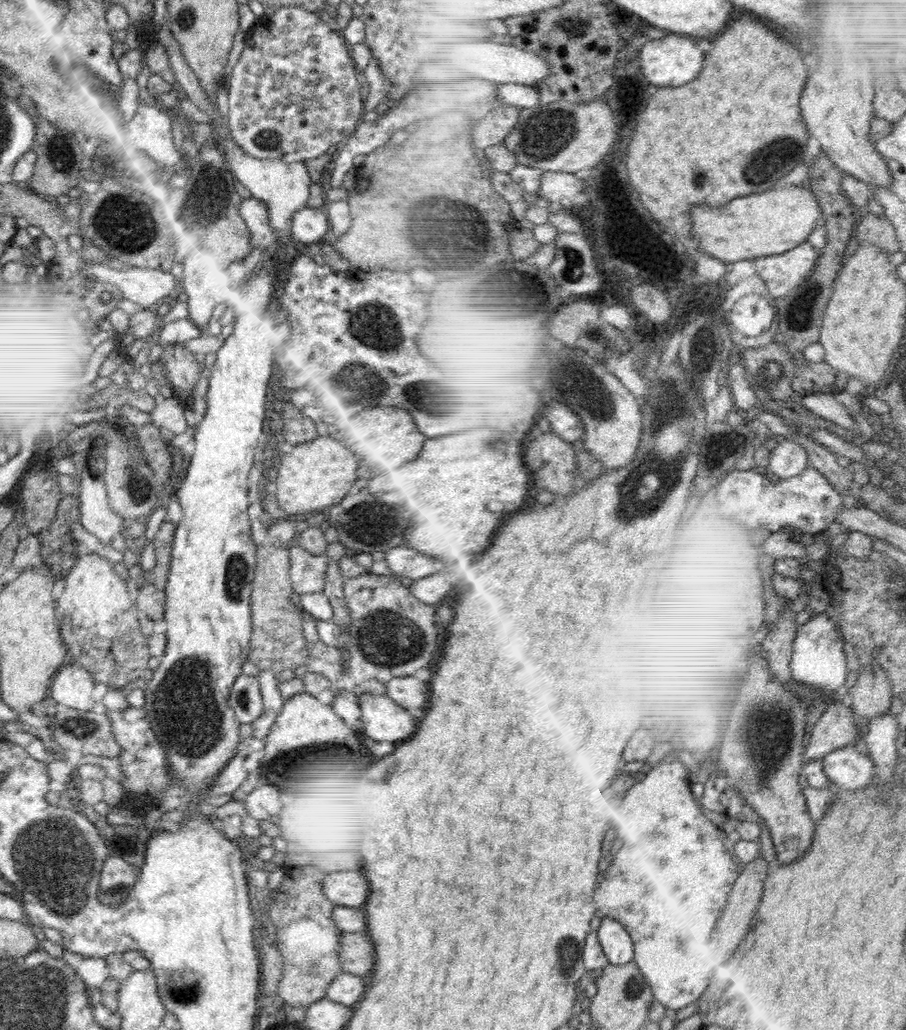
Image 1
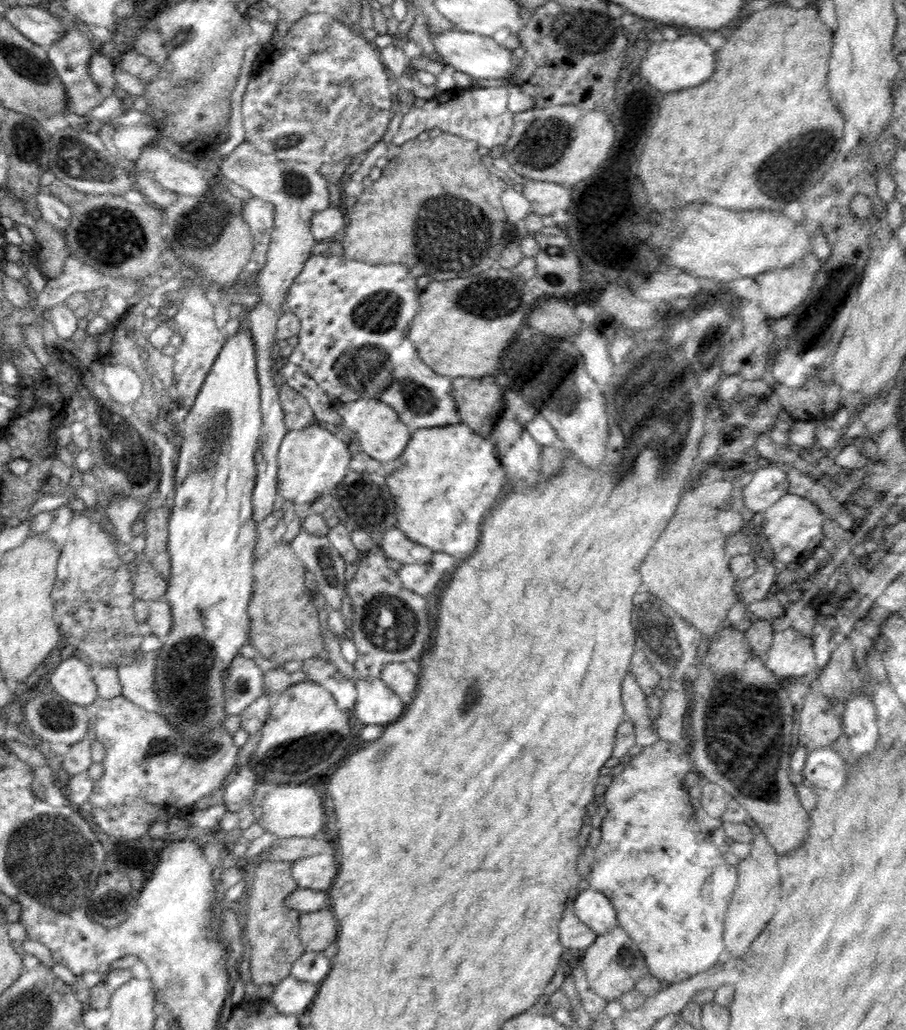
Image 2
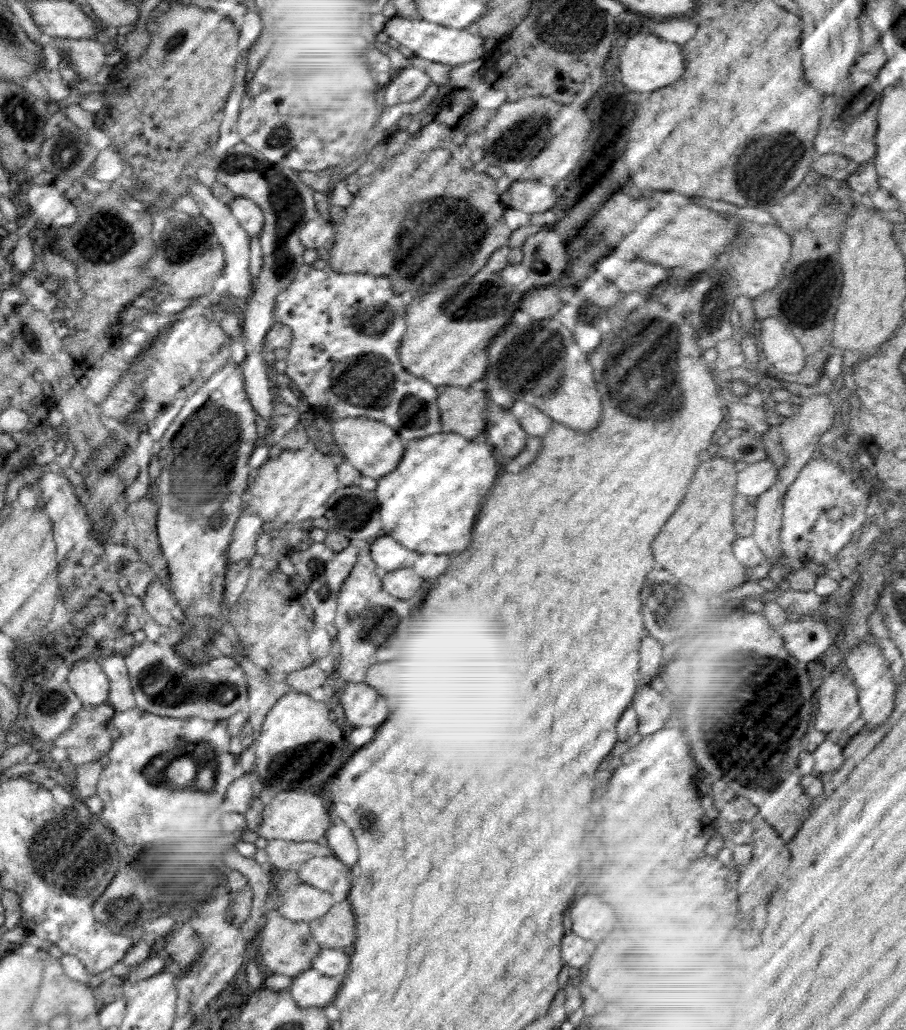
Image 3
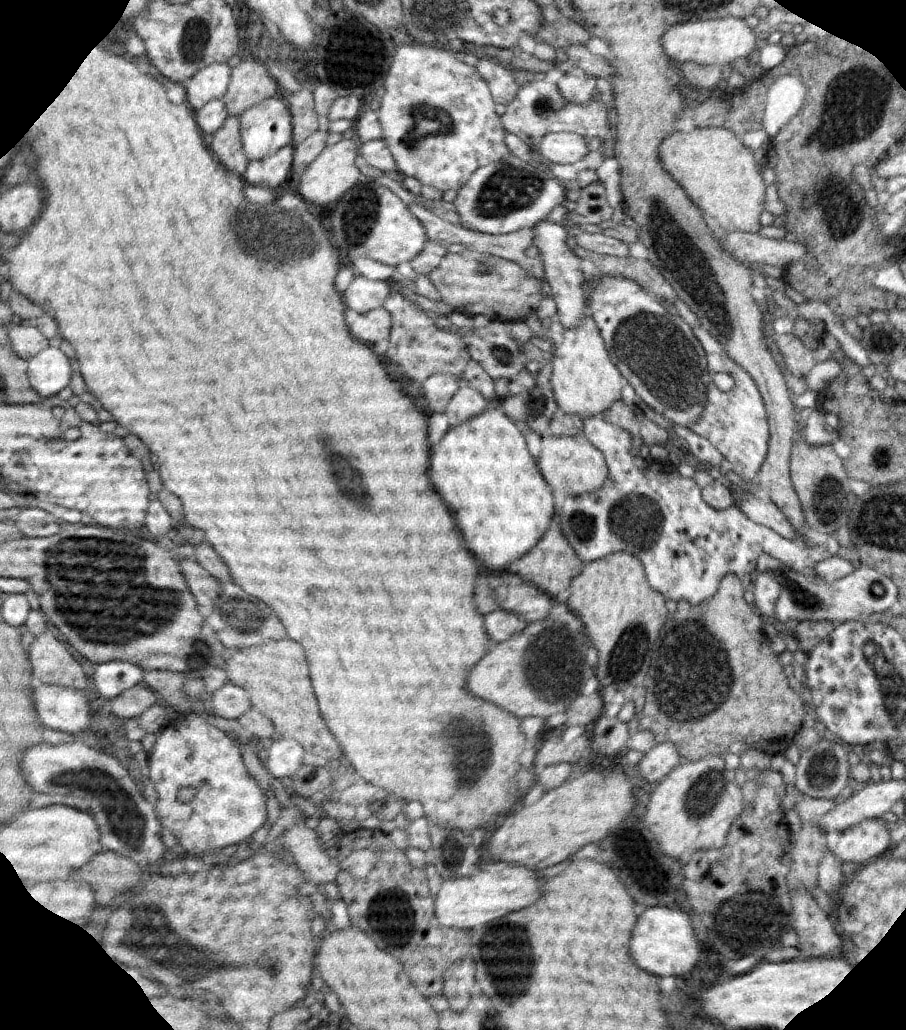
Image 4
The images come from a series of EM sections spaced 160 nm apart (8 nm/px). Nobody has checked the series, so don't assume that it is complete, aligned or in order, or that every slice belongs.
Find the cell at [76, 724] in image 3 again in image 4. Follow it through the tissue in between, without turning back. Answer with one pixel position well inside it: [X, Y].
[539, 109]

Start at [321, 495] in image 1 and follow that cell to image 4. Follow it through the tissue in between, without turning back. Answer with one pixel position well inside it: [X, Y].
[585, 378]

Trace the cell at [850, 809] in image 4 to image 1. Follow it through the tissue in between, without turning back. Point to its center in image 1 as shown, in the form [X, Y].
[501, 63]

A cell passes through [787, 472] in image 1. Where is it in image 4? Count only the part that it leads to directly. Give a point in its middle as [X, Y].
[282, 757]

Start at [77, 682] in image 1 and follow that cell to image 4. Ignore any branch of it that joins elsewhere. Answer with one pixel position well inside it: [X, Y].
[563, 148]

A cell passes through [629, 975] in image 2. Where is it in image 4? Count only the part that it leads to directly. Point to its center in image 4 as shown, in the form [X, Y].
[2, 378]

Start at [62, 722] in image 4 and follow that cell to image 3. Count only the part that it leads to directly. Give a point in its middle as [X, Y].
[875, 684]

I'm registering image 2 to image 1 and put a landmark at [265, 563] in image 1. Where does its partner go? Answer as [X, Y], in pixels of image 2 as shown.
[276, 543]

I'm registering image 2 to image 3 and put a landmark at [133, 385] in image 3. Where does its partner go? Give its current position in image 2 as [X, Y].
[146, 384]

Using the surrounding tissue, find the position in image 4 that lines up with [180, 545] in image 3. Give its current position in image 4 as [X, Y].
[610, 286]

